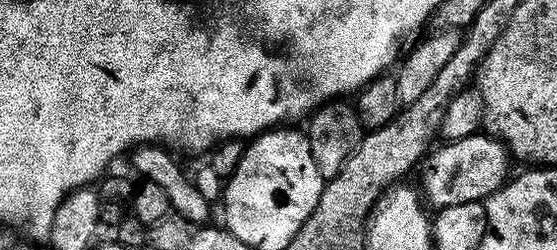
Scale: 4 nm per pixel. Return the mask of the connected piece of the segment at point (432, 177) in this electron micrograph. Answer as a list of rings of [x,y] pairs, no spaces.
[[[476,134],[469,138],[443,142],[440,145],[436,152],[434,149],[426,157],[425,163],[422,165],[424,168],[421,192],[426,203],[430,207],[432,204],[433,209],[440,210],[471,201],[486,201],[487,197],[493,195],[497,189],[502,188],[508,179],[507,160],[509,161],[509,153],[495,137]]]

